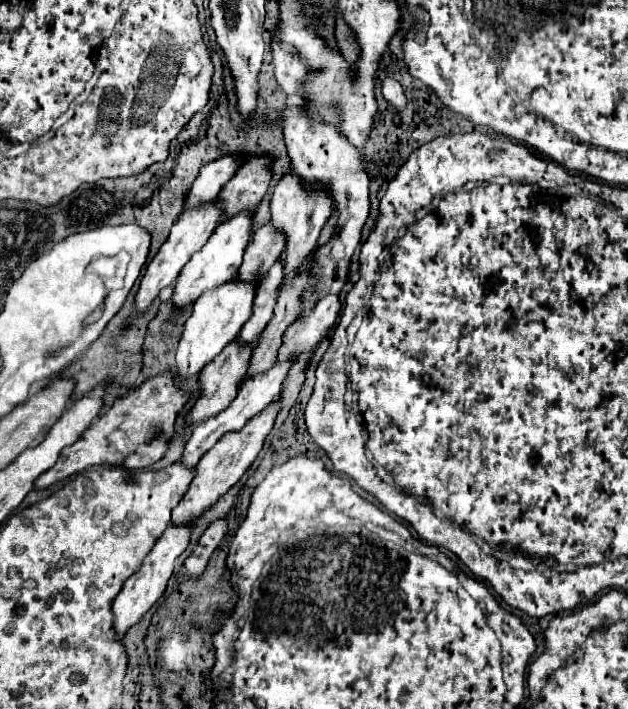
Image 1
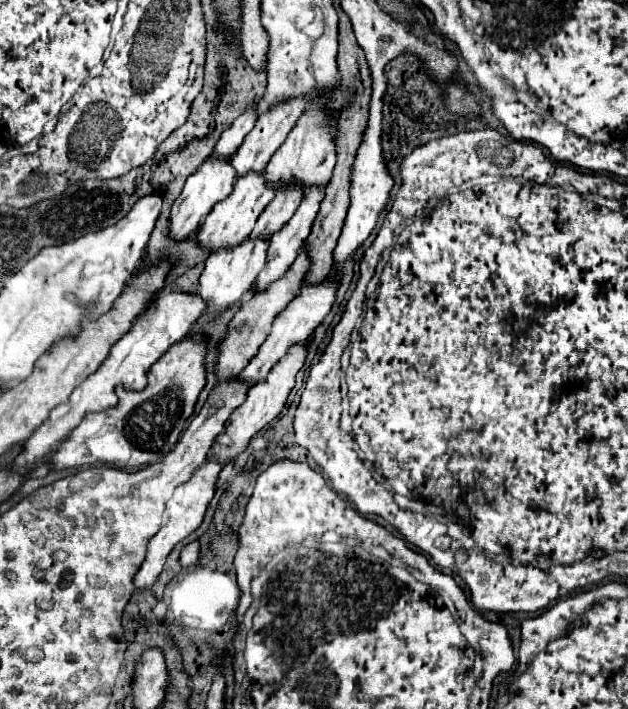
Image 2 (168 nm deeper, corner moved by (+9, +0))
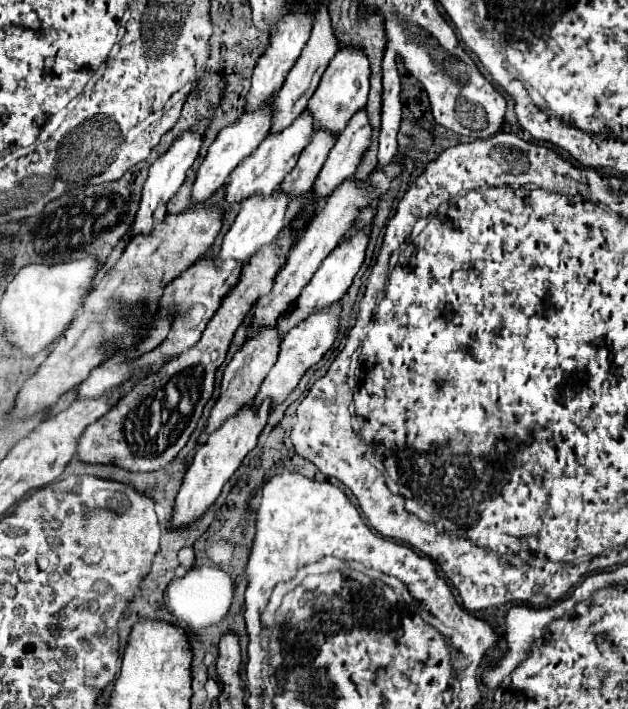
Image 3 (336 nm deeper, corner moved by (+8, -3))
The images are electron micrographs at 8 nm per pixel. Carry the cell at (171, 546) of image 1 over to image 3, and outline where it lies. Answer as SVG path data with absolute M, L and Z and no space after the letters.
M264 399L260 405L256 405L252 401L246 407L242 407L236 415L228 417L224 421L224 425L220 425L214 433L210 433L208 441L202 447L198 447L194 461L192 461L190 469L186 471L184 483L176 497L176 507L174 507L174 515L172 515L174 529L188 527L216 501L224 483L234 475L234 471L240 467L242 459L256 447L258 437L268 421L268 415L270 415L270 399Z

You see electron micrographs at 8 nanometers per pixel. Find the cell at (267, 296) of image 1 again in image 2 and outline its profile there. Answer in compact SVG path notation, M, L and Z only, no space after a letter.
M313 188L313 192L307 192L285 228L277 232L277 236L271 236L267 264L261 270L261 276L257 276L255 294L265 292L269 284L277 282L291 268L301 250L301 240L305 240L305 236L309 236L311 232L311 224L321 204L321 196L325 196L325 192L317 192L317 188Z

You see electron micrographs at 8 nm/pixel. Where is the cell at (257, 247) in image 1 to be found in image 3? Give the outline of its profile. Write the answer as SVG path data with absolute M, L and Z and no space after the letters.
M318 129L314 133L314 139L310 141L310 145L302 151L296 167L282 181L280 191L288 193L290 197L308 193L314 185L314 179L318 177L318 171L322 169L322 165L326 161L326 155L330 153L330 149L336 143L336 137L338 137L336 131Z

